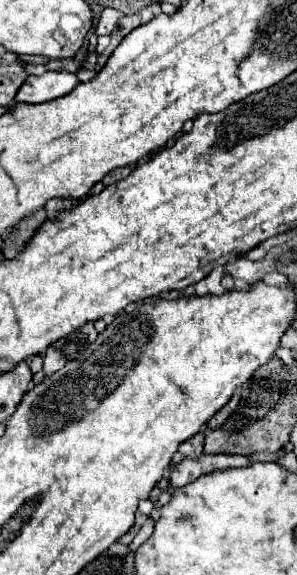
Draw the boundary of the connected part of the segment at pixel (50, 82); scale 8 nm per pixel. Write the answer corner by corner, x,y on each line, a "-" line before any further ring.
47,71
42,76
28,76
20,86
16,100
28,104
40,104
68,94
78,84
76,74
66,71

